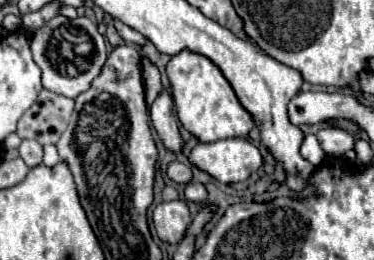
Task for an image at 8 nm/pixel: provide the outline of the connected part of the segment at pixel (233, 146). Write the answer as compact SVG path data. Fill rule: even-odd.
M221 139L215 143L199 143L191 155L191 163L221 183L245 181L263 165L259 149L247 139Z

